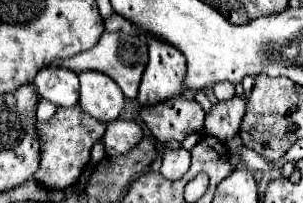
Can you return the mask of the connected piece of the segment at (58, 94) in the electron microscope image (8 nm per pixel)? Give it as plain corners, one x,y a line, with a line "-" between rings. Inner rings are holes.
45,67
35,77
33,85
39,95
57,107
73,107
79,99
79,79
75,71
65,67

